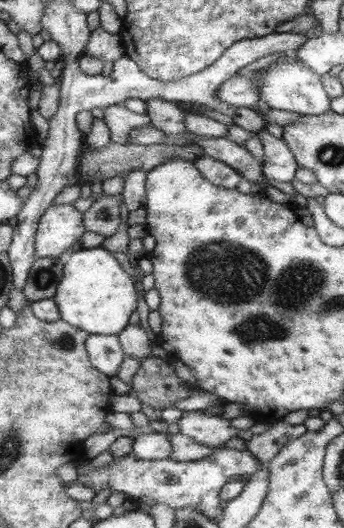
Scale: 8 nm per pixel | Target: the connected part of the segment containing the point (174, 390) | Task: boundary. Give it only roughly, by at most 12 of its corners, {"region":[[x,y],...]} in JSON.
{"region":[[152,356],[132,377],[138,401],[173,408],[192,390],[169,361]]}

